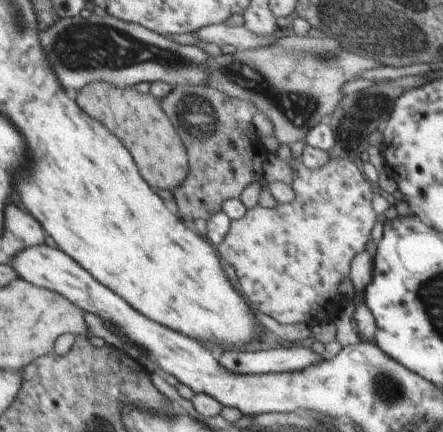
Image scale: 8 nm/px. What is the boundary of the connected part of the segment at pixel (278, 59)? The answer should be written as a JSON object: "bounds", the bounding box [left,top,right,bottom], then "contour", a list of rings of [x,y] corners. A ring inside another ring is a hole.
{"bounds":[205,31,382,145],"contour":[[[288,31],[269,47],[207,59],[205,86],[253,103],[258,112],[265,113],[271,121],[276,139],[281,144],[291,145],[304,139],[313,127],[323,122],[323,117],[332,116],[351,82],[360,80],[365,71],[382,66],[376,58],[367,59],[343,49],[339,41],[299,36]]]}

